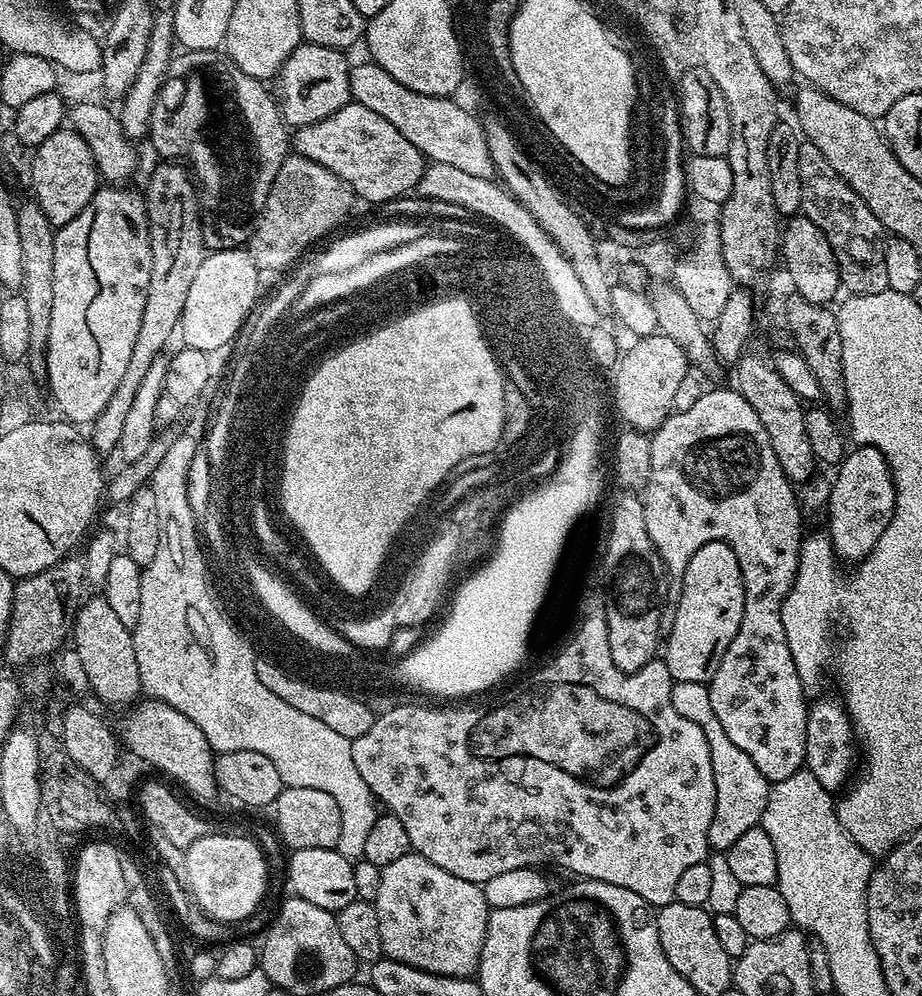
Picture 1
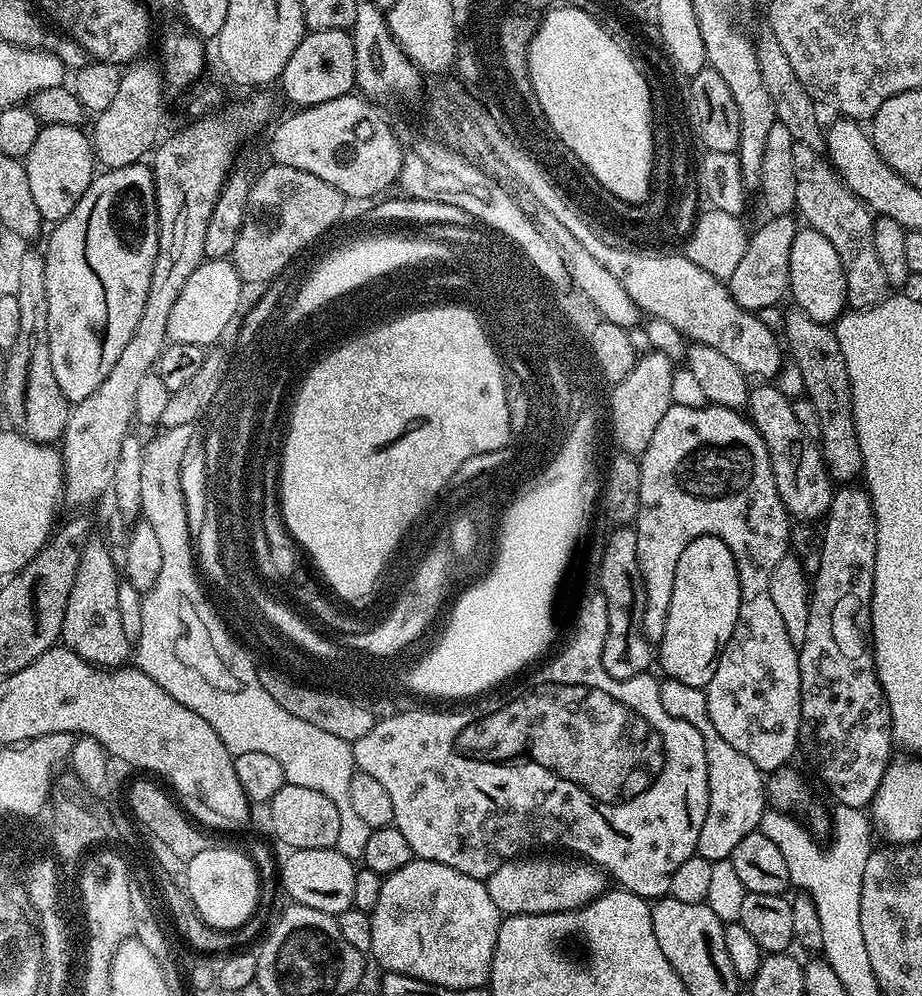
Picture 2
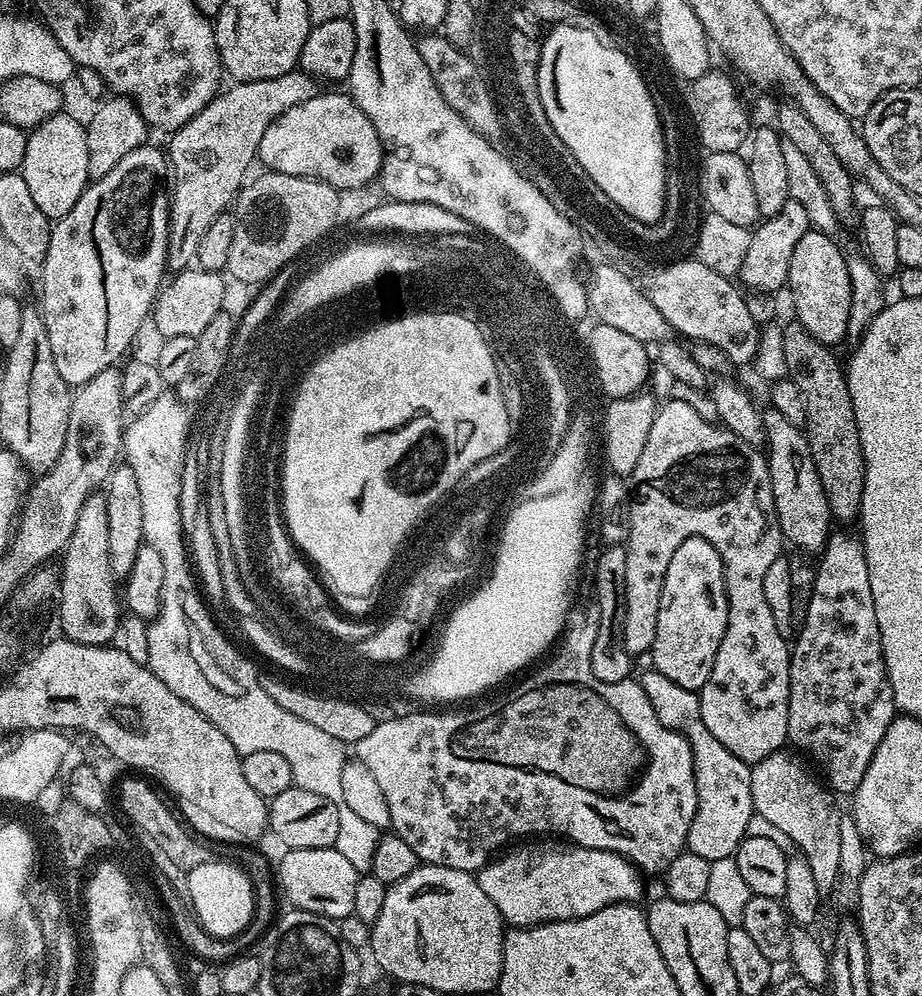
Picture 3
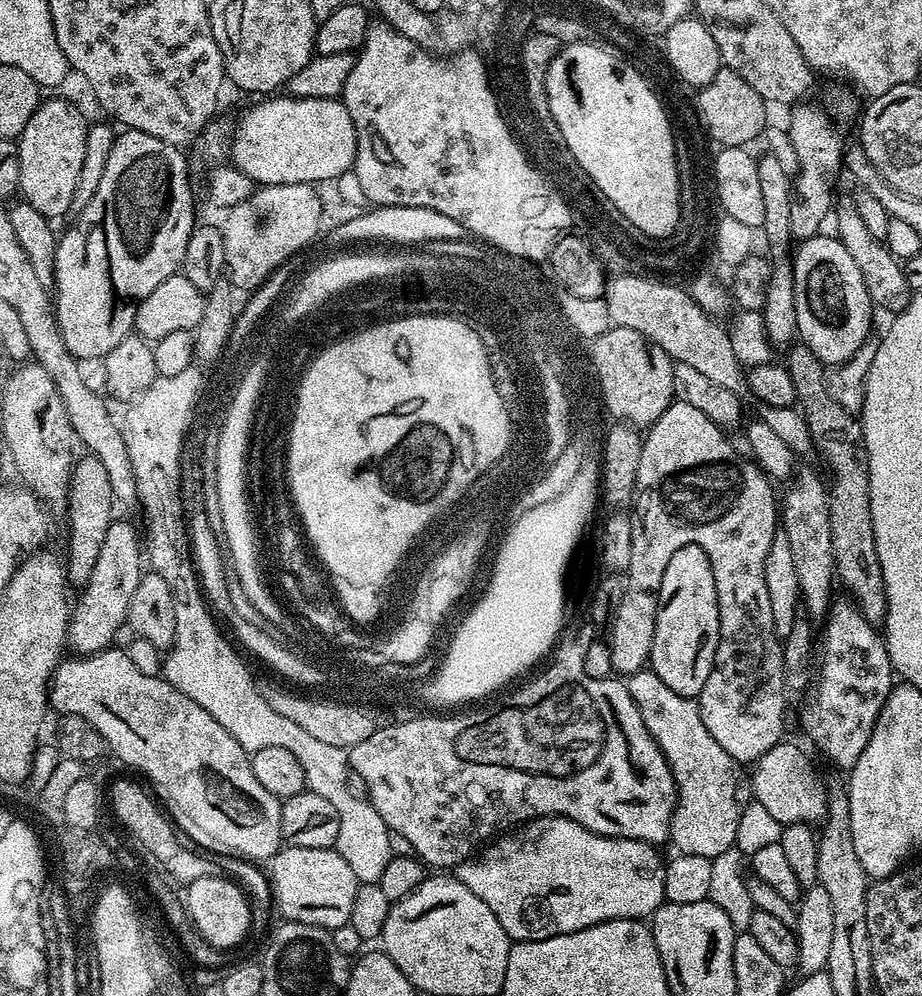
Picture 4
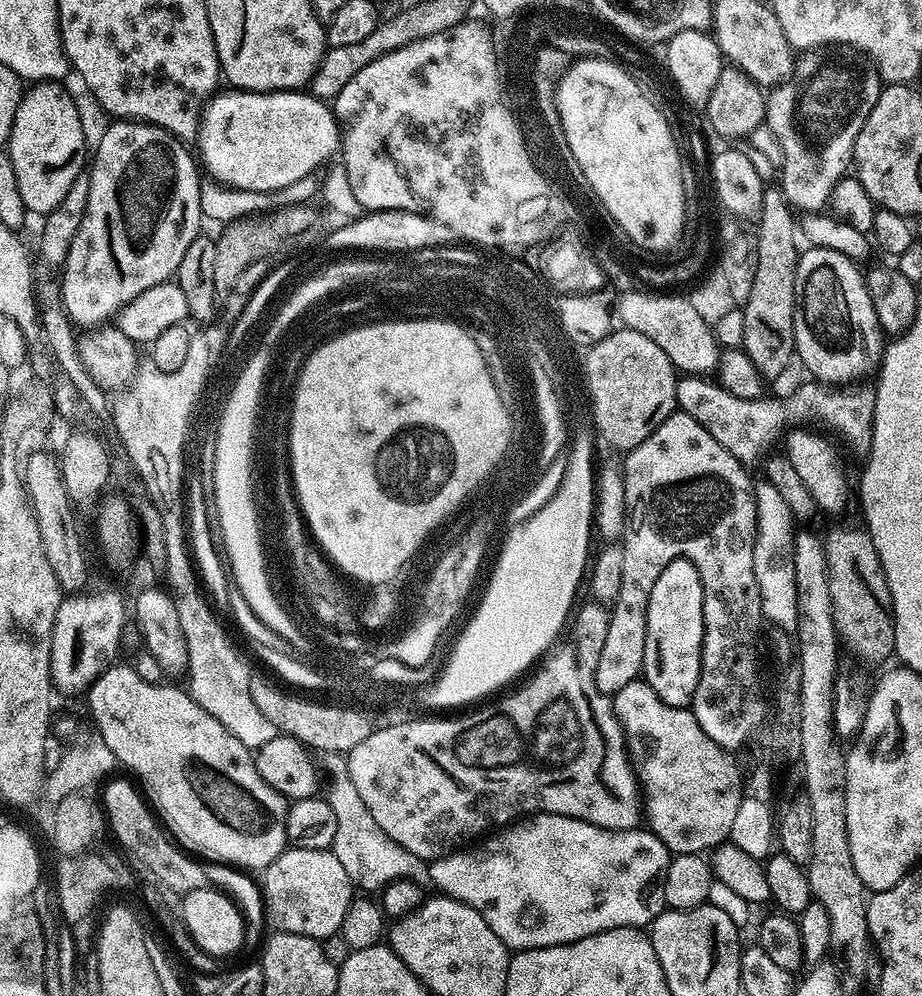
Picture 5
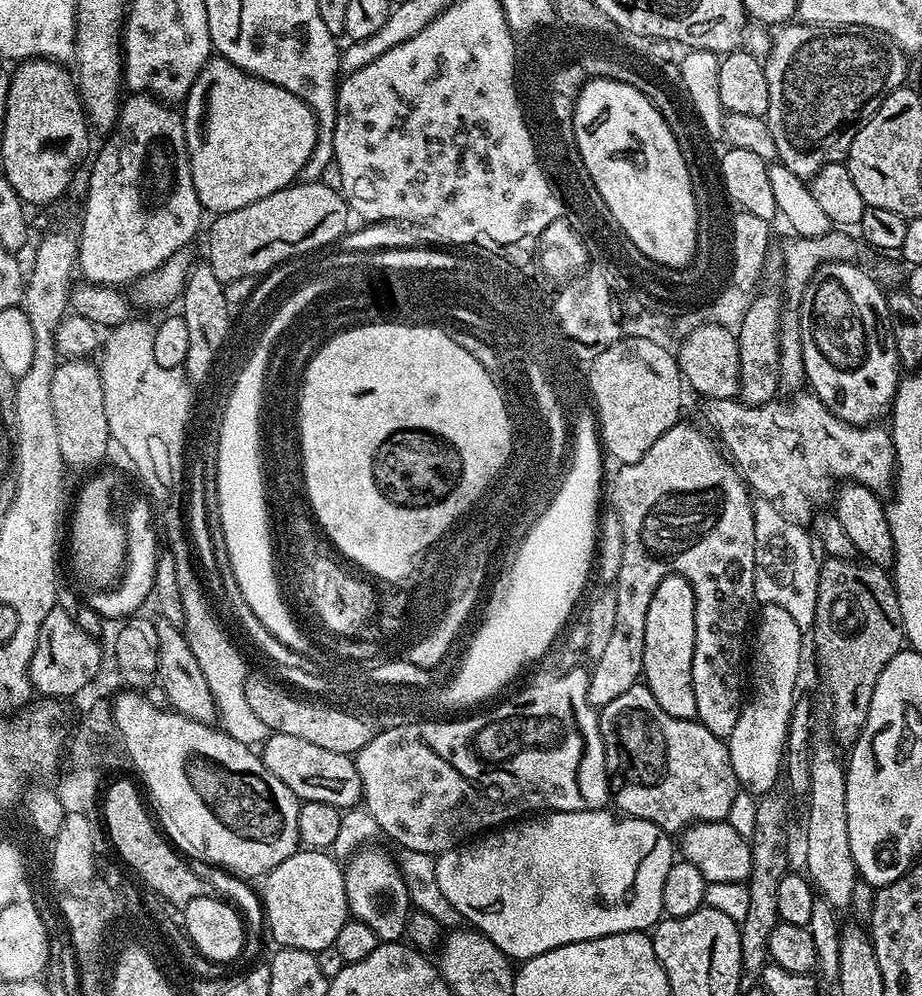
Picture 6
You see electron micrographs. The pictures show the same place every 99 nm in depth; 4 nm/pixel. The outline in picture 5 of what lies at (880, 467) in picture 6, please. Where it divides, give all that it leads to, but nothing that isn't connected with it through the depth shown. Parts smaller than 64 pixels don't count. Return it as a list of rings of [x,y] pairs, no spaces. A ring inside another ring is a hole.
[[[688,374],[677,379],[676,406],[679,411],[690,414],[698,426],[705,428],[714,442],[730,450],[730,454],[734,454],[740,464],[753,466],[776,443],[779,445],[790,430],[816,426],[814,424],[821,424],[822,427],[837,432],[850,447],[857,448],[861,454],[867,453],[872,447],[876,394],[871,387],[860,387],[864,386],[835,390],[819,381],[806,380],[806,383],[786,396],[734,398],[734,394],[727,392],[720,383],[700,374]]]

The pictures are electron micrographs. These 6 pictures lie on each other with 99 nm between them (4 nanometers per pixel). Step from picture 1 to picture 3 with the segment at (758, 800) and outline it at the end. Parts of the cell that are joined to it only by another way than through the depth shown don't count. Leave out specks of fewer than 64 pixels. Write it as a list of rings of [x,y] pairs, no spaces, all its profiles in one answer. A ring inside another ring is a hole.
[[[648,670],[644,677],[639,677],[638,682],[650,698],[658,720],[670,730],[681,732],[692,747],[698,806],[688,831],[687,851],[711,861],[727,856],[735,857],[737,846],[749,835],[748,823],[754,820],[751,767],[742,758],[730,754],[730,750],[726,750],[726,746],[722,746],[722,742],[718,742],[718,738],[706,730],[706,722],[702,722],[699,691],[686,690],[686,686],[670,682],[666,674],[655,670]]]

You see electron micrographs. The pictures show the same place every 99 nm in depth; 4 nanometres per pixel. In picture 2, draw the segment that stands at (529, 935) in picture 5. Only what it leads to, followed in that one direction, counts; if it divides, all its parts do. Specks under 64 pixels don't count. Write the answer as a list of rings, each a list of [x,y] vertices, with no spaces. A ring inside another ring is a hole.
[[[528,854],[523,858],[508,860],[486,881],[491,901],[504,916],[529,916],[569,912],[584,908],[606,891],[606,876],[595,864],[583,858],[555,860],[552,854]]]

